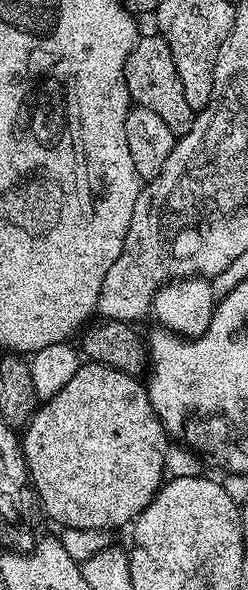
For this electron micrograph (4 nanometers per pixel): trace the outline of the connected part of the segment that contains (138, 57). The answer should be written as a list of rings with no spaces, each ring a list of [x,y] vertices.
[[[159,34],[152,35],[142,35],[127,58],[125,81],[129,99],[138,109],[159,114],[163,126],[167,126],[174,137],[180,138],[191,130],[195,114],[191,106],[187,106],[183,82],[179,82],[179,70],[175,70],[175,58],[171,58],[171,46],[167,46],[167,42]]]

